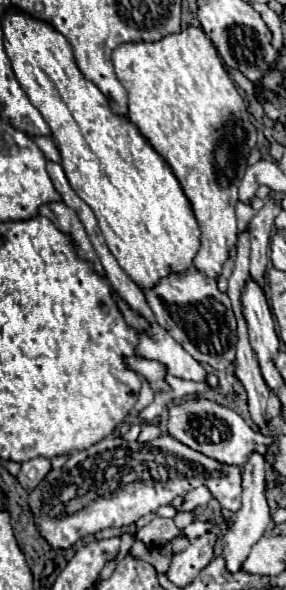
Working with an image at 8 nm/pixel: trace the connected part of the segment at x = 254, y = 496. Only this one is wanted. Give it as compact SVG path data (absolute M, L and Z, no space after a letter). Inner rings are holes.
M252 452L248 462L244 464L244 474L242 474L242 486L244 486L242 508L234 516L234 526L222 536L222 558L226 560L226 570L232 574L242 568L242 562L248 558L250 548L264 536L264 532L270 524L270 512L268 512L268 504L266 504L266 496L264 496L264 490L266 490L264 484L266 484L264 456L258 452Z

